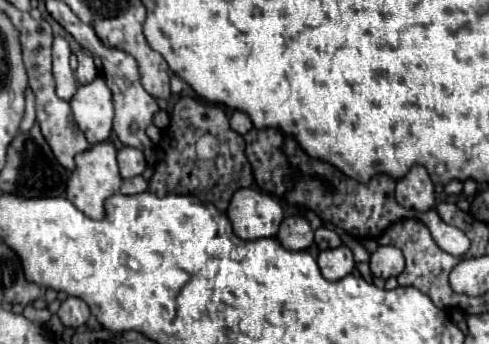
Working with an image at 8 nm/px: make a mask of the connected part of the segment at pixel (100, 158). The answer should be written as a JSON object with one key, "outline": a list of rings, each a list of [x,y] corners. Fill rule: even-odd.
{"outline":[[[111,142],[95,144],[89,152],[85,152],[85,156],[77,156],[77,168],[67,184],[67,198],[89,218],[95,218],[95,220],[105,218],[105,208],[103,208],[105,200],[119,192],[121,176],[119,176],[115,156],[117,156],[117,150]]]}

